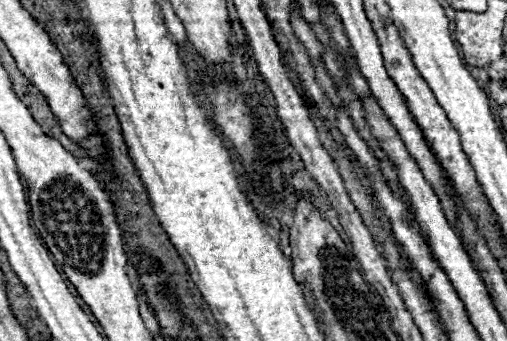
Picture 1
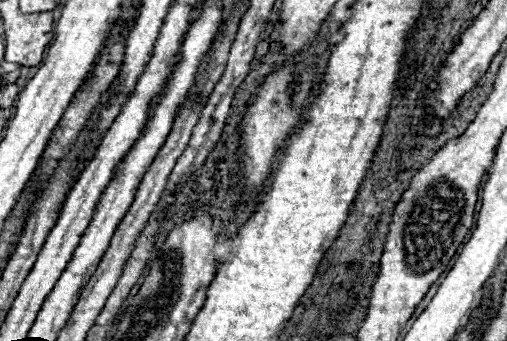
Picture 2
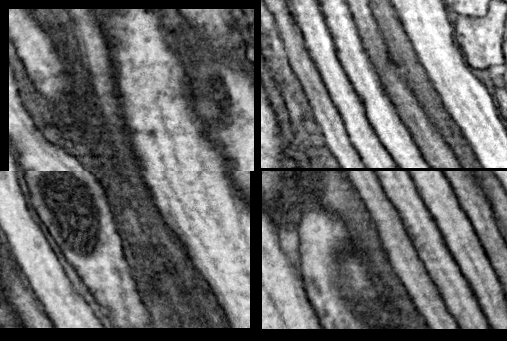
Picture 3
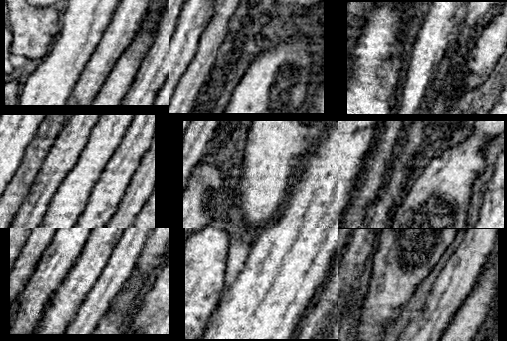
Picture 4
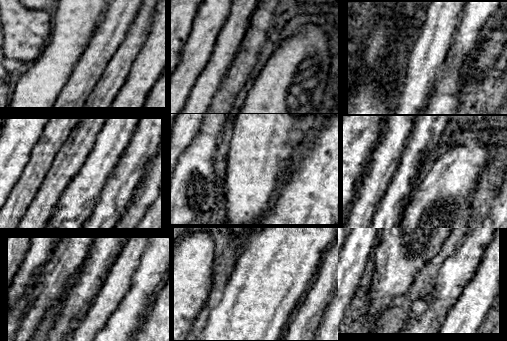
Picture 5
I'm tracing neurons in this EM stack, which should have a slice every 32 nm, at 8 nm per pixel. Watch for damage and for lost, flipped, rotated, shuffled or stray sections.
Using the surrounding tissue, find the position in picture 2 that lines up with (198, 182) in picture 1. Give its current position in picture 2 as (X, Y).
(308, 182)

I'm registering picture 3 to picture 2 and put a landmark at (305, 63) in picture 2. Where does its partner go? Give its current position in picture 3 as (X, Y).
(209, 72)

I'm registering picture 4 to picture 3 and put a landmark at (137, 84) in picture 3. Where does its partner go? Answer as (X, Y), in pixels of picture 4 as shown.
(383, 76)

